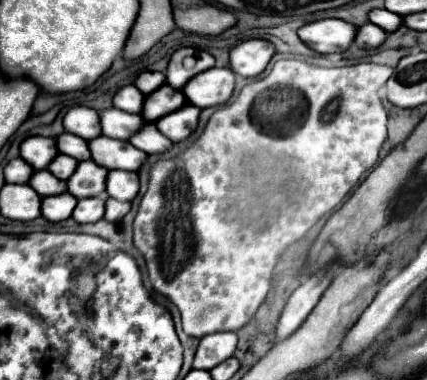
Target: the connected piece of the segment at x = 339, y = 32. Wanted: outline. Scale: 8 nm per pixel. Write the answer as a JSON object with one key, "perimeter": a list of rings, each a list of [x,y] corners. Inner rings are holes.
{"perimeter":[[[321,19],[299,29],[299,37],[317,53],[343,53],[349,49],[357,27],[341,19]]]}

